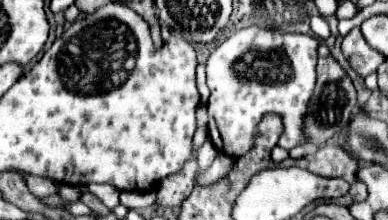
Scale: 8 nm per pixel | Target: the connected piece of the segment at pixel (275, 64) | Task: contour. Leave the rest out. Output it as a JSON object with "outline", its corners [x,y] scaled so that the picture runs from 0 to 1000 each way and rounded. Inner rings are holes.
{"outline":[[[634,123],[557,214],[531,277],[541,395],[536,605],[557,677],[593,714],[619,714],[649,668],[649,586],[675,514],[722,514],[732,600],[716,664],[747,686],[789,650],[784,523],[814,377],[820,177],[778,150],[722,150],[701,132]],[[753,305],[753,332],[747,332]]]}

